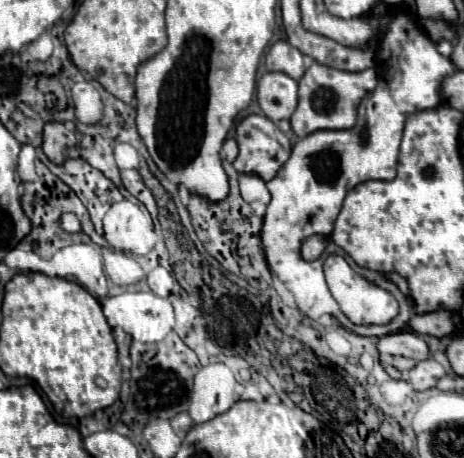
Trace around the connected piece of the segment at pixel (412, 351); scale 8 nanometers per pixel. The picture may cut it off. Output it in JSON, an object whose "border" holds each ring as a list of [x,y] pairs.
{"border":[[[399,331],[393,335],[385,335],[379,339],[377,349],[383,355],[401,355],[401,357],[411,357],[415,361],[429,359],[429,347],[427,343],[411,331]]]}

